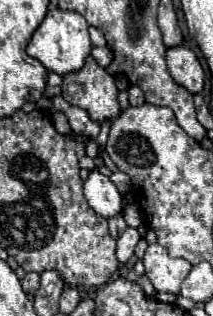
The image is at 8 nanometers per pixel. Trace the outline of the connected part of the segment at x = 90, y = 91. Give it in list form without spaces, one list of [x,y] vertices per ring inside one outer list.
[[[92,55],[86,57],[86,63],[80,71],[66,73],[62,77],[62,97],[76,107],[88,111],[94,121],[114,119],[120,115],[118,107],[118,89],[112,75],[102,69]]]

